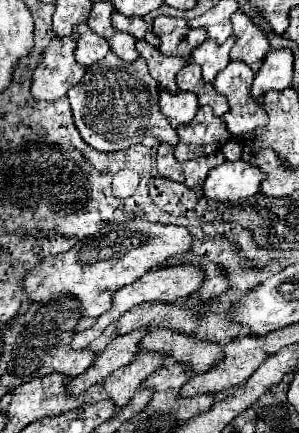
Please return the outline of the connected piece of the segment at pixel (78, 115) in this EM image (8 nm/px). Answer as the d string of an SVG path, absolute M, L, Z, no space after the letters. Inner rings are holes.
M141 56L135 64L127 64L119 58L105 58L105 62L87 68L81 82L67 92L67 98L71 102L73 120L81 138L99 152L125 150L149 136L169 146L177 144L177 132L165 118L145 118L151 112L159 112L159 88L147 70L145 58ZM93 74L99 74L99 86L93 82ZM111 96L115 96L115 114L121 114L121 118L111 114Z

